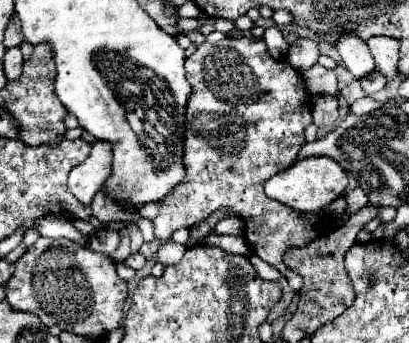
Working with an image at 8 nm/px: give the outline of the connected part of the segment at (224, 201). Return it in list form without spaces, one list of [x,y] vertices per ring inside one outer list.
[[[240,37],[240,39],[222,39],[218,43],[202,43],[194,55],[186,59],[186,79],[192,85],[192,93],[184,113],[184,165],[186,165],[186,179],[176,187],[164,201],[144,203],[138,207],[142,217],[154,221],[156,239],[168,241],[176,229],[190,229],[196,227],[202,219],[210,213],[228,207],[234,215],[242,217],[244,221],[244,237],[250,243],[252,251],[264,259],[266,263],[274,265],[278,271],[284,271],[288,283],[294,291],[302,287],[302,277],[288,271],[282,257],[286,249],[306,245],[320,235],[330,231],[330,223],[326,219],[318,223],[304,221],[304,215],[292,211],[290,207],[266,197],[264,181],[276,175],[278,171],[290,167],[300,151],[304,141],[304,129],[312,123],[310,115],[310,99],[306,93],[306,85],[302,75],[290,67],[286,59],[274,59],[268,53],[264,39],[256,37]]]

